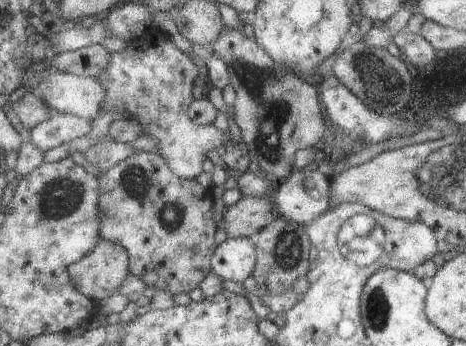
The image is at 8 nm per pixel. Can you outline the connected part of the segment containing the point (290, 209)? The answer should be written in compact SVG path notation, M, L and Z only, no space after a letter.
M324 169L297 170L290 179L279 183L273 197L277 215L306 227L314 223L332 209L331 181L331 175Z

